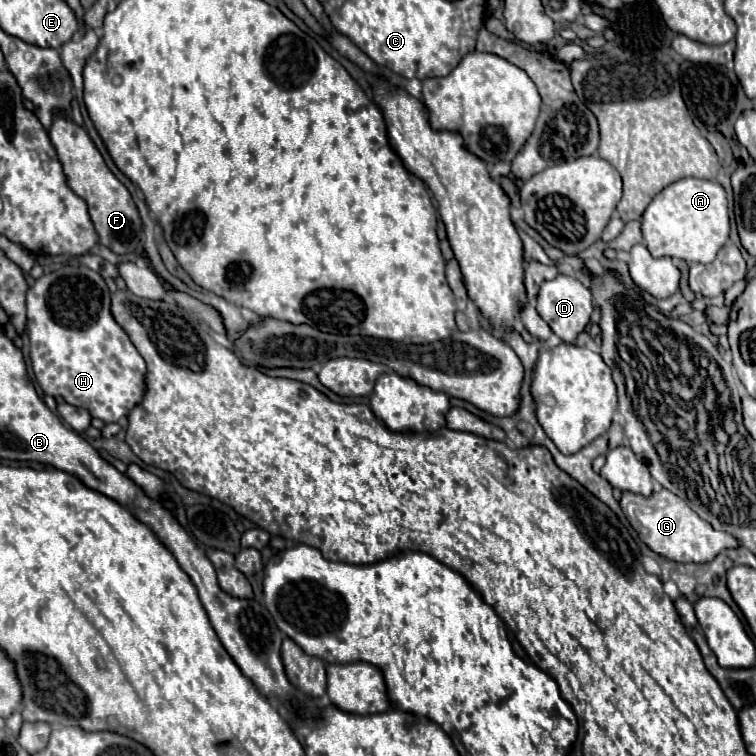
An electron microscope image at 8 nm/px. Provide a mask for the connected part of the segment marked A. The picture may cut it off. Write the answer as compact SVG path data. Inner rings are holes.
M680 179L662 189L642 215L644 245L652 257L678 257L686 263L712 263L720 247L728 241L728 201L726 191L716 181Z

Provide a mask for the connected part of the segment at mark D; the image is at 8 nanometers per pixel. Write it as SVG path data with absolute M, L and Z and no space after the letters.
M558 275L552 281L544 281L544 285L540 287L538 293L538 301L536 301L536 309L540 313L540 317L544 317L544 321L550 325L550 329L566 343L576 343L576 337L586 329L586 325L590 323L590 315L594 311L594 301L592 301L592 293L590 287L586 287L582 281L578 281L576 277L568 277L568 275Z

